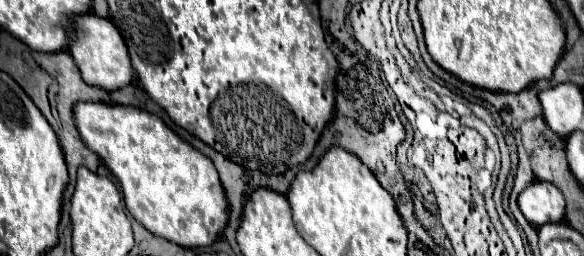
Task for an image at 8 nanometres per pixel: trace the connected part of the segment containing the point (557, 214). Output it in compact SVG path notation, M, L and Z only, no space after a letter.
M535 180L519 194L519 208L533 226L561 222L565 216L565 198L557 186Z

